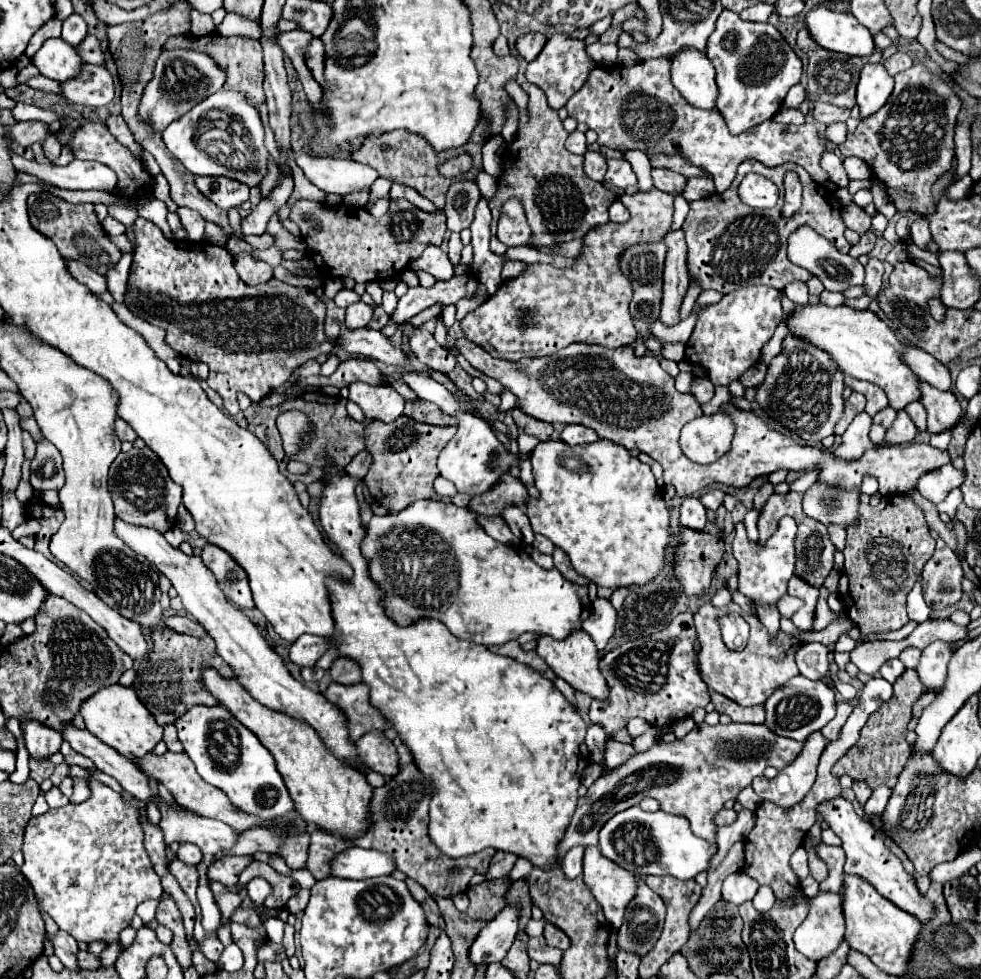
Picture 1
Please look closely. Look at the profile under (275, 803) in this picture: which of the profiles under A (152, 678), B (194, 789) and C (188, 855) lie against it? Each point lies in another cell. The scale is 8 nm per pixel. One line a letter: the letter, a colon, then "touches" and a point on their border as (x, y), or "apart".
A: touches (192, 707)
B: touches (222, 790)
C: apart

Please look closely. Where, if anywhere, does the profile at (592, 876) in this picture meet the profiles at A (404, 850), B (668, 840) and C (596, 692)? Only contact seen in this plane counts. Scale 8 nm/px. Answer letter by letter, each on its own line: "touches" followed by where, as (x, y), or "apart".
A: apart
B: touches (615, 862)
C: apart

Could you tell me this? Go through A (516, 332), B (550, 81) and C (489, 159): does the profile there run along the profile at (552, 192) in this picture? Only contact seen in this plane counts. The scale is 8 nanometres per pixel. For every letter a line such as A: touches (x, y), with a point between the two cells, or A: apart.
A: touches (596, 226)
B: touches (544, 94)
C: touches (501, 166)

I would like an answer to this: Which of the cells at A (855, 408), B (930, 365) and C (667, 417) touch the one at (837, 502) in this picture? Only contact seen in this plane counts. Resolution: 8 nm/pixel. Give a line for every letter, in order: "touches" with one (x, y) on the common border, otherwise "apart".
A: apart
B: apart
C: touches (837, 487)

